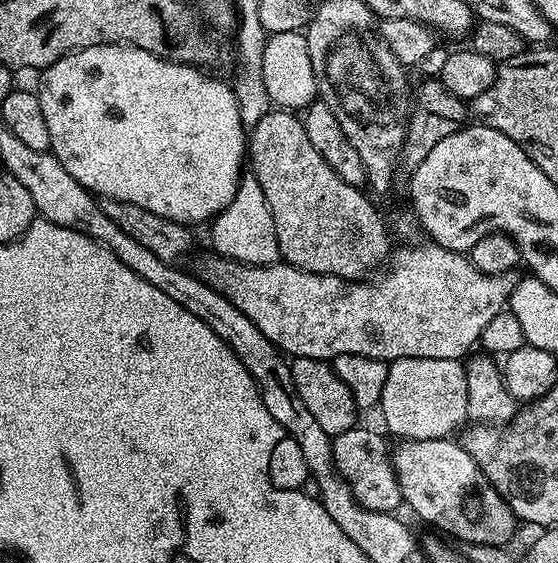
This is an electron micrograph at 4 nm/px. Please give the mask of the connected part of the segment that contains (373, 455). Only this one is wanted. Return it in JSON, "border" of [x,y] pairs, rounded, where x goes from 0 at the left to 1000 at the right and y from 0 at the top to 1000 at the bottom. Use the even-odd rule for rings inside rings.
{"border":[[[651,755],[620,762],[620,769],[597,778],[595,810],[602,821],[604,840],[627,861],[634,883],[645,895],[656,904],[710,911],[715,909],[715,901],[720,901],[724,885],[703,824],[703,801],[699,787],[697,794],[694,787],[697,782],[686,771],[683,773]]]}

